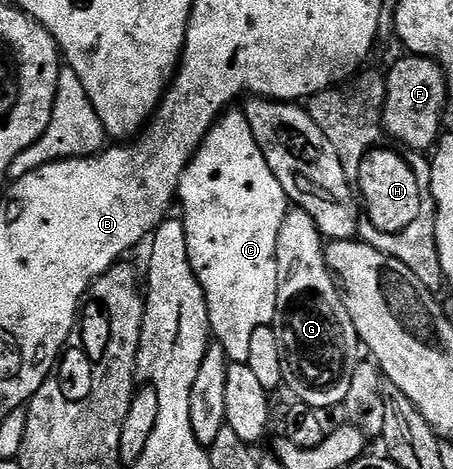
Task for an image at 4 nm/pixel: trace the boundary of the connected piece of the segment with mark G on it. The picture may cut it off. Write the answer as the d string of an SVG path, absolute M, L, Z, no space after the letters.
M293 207L286 214L286 218L282 222L282 230L278 232L278 246L276 247L276 261L278 262L278 306L276 307L276 337L280 343L280 353L282 354L282 374L284 375L284 384L286 388L296 395L295 399L301 404L309 404L310 407L317 410L325 410L324 408L332 408L343 405L346 393L350 391L350 378L354 378L354 370L362 362L362 345L360 335L354 330L354 322L350 322L350 314L344 305L344 297L341 289L338 287L337 281L332 275L332 271L328 269L328 263L324 257L326 241L321 236L318 226L314 222L314 218L310 218L310 214L306 214L306 210Z

